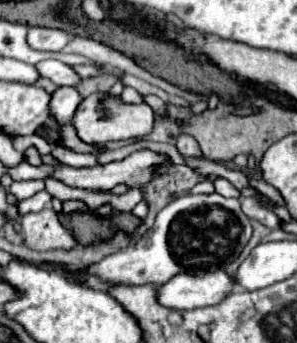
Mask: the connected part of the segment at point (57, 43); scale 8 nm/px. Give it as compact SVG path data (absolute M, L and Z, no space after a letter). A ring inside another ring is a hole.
M30 28L28 32L28 44L34 50L48 50L48 52L60 52L68 42L72 40L72 34L56 28Z

